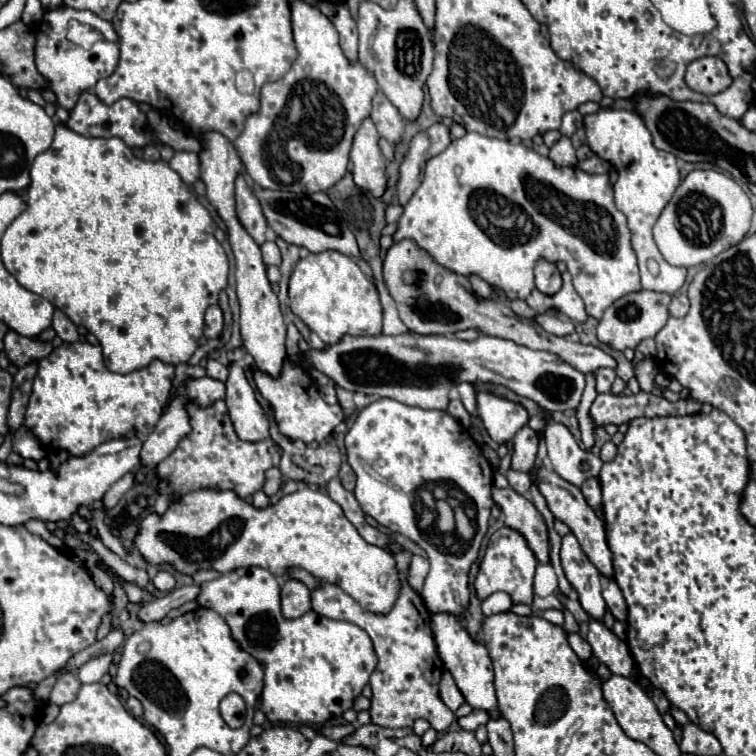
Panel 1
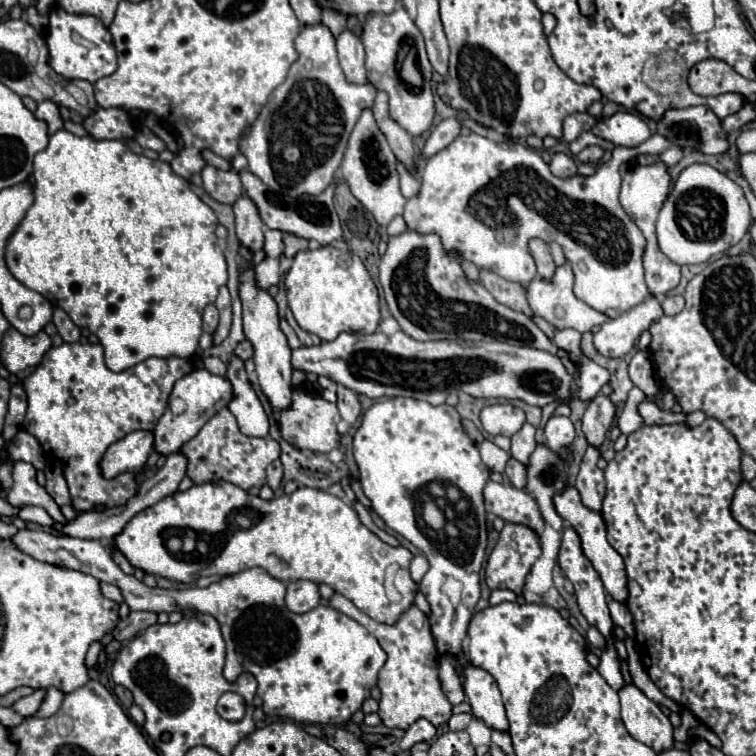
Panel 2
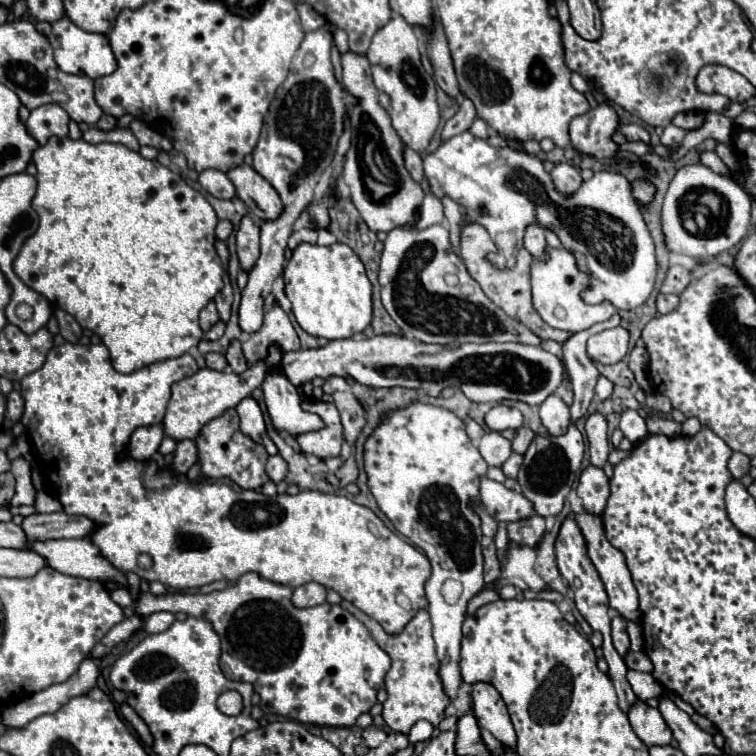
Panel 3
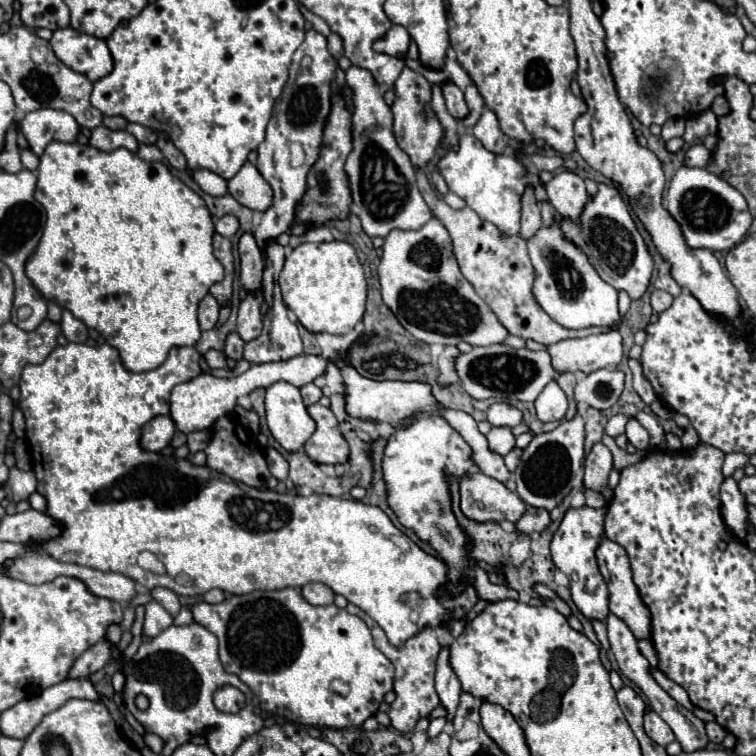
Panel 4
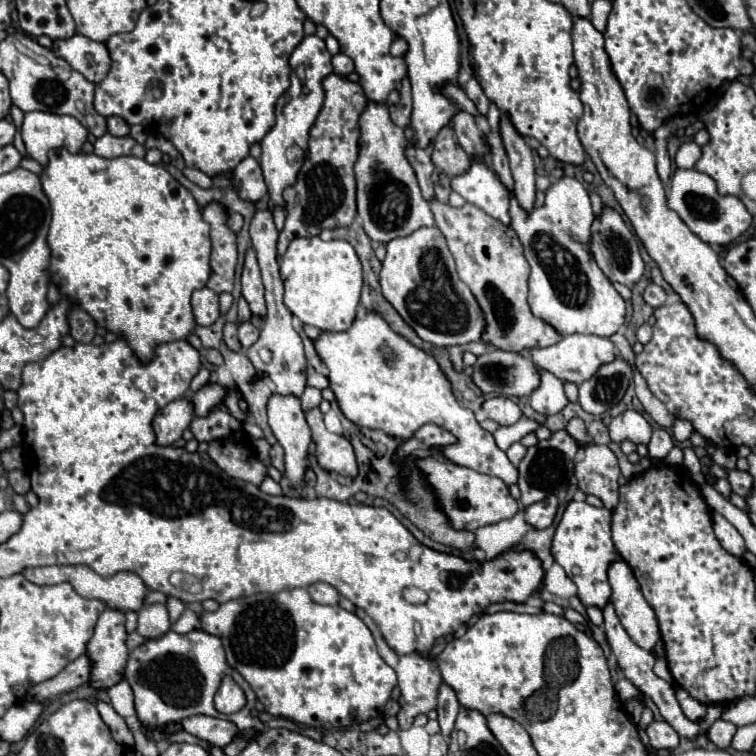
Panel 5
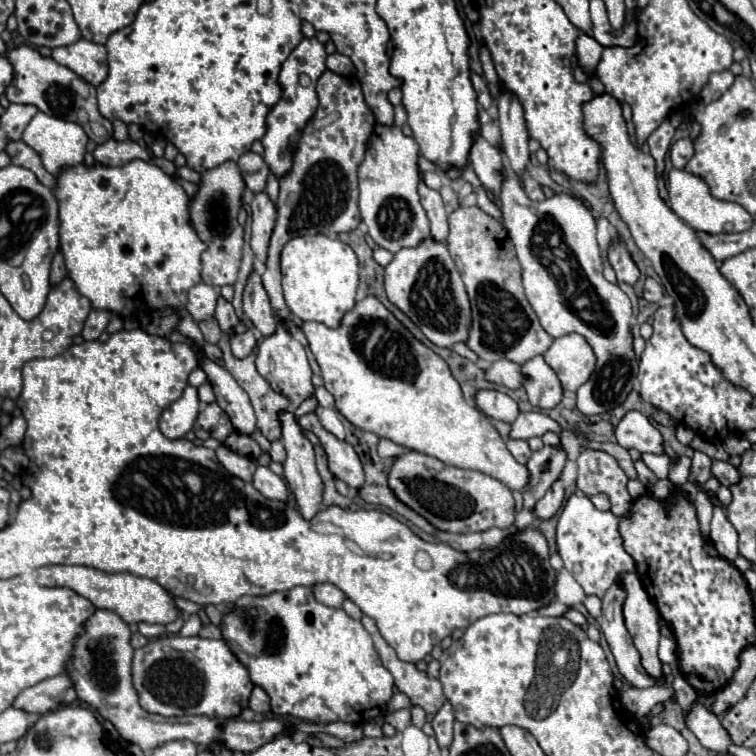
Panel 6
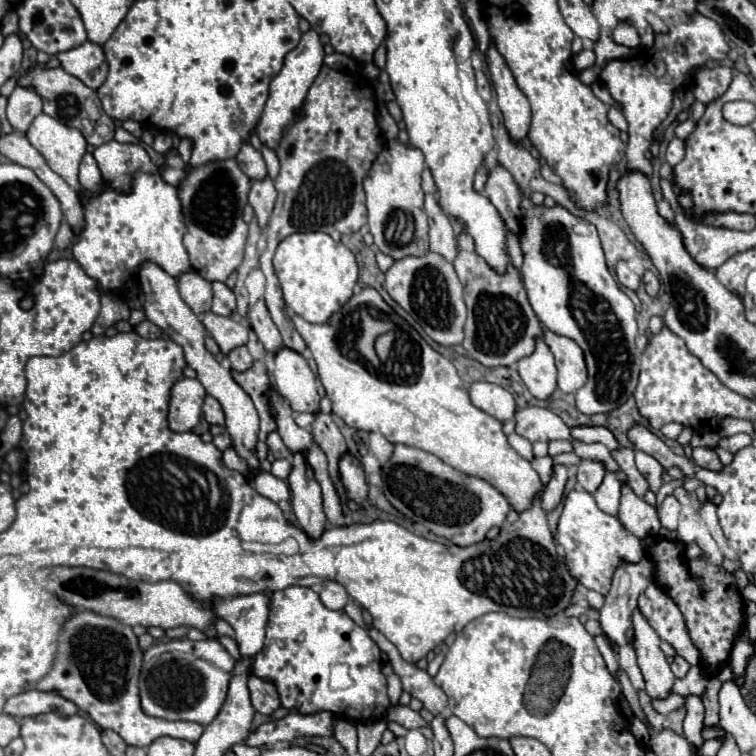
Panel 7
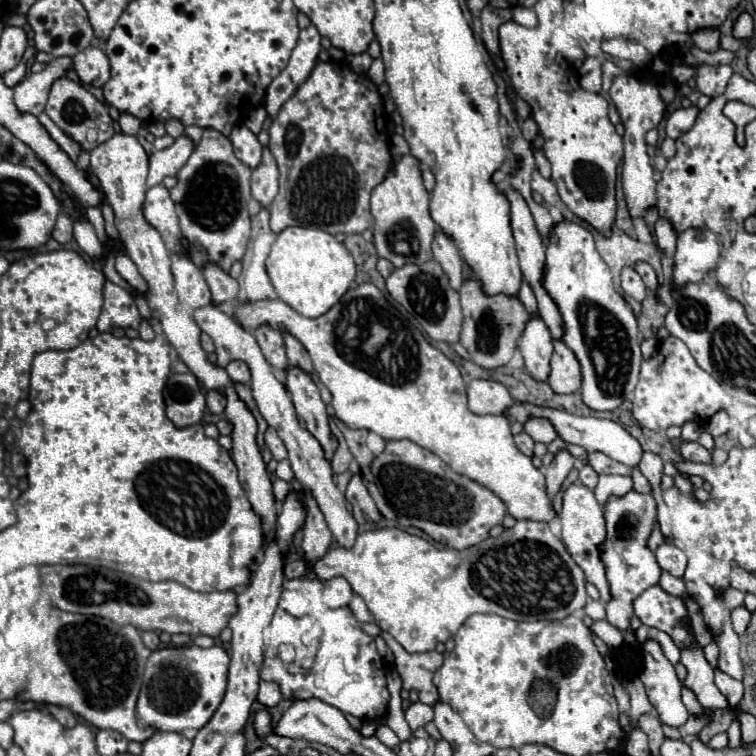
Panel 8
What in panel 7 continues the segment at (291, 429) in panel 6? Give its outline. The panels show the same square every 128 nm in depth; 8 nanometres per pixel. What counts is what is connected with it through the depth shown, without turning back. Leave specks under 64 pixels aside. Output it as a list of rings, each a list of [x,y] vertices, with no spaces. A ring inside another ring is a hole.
[[[304,454],[292,456],[292,472],[288,478],[292,490],[292,506],[300,528],[310,540],[318,540],[328,526],[326,514],[322,510],[322,492],[314,478],[314,472],[306,464]]]

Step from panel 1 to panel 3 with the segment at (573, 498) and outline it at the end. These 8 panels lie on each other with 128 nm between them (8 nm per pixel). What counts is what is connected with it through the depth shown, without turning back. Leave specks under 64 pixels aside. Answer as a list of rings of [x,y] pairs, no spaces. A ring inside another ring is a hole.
[[[578,514],[576,516],[576,522],[578,526],[582,528],[582,534],[588,542],[588,554],[590,554],[590,560],[592,564],[596,566],[604,586],[606,586],[606,592],[608,592],[608,598],[610,598],[610,606],[626,620],[632,620],[632,622],[638,622],[640,620],[640,610],[638,610],[638,592],[632,584],[632,578],[630,578],[630,570],[626,566],[626,560],[624,560],[624,554],[614,548],[608,538],[604,536],[604,528],[602,528],[602,520],[600,516],[594,516],[594,514]]]

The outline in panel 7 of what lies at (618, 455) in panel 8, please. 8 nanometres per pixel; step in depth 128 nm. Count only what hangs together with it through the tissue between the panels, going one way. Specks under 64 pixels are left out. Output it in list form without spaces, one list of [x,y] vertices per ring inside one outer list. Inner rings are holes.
[[[570,426],[570,434],[574,440],[586,442],[586,444],[602,442],[608,450],[622,448],[620,442],[616,440],[616,436],[612,434],[612,430],[608,430],[606,426]]]

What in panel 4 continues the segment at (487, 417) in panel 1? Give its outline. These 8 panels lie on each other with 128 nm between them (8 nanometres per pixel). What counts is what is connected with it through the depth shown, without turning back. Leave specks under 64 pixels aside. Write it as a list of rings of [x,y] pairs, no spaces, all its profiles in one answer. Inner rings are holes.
[[[496,402],[488,408],[488,422],[492,426],[508,426],[514,428],[522,422],[522,412],[516,406],[510,406],[506,402]]]

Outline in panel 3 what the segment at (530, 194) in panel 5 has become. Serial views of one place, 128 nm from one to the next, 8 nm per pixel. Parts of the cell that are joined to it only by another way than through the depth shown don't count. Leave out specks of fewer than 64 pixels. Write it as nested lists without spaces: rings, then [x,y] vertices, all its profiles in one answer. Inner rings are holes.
[[[530,224],[526,228],[524,248],[536,258],[542,258],[546,254],[546,238],[544,238],[544,228],[540,224]]]

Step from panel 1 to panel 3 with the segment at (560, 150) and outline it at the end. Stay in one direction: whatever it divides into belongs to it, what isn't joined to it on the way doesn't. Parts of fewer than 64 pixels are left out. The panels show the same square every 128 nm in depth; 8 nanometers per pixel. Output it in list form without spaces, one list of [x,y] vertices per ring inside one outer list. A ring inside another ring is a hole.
[[[566,162],[556,164],[550,176],[552,176],[552,182],[556,184],[556,190],[562,196],[572,196],[572,192],[576,192],[576,188],[580,188],[580,184],[582,184],[582,176],[580,176],[578,168],[572,164],[566,164]]]

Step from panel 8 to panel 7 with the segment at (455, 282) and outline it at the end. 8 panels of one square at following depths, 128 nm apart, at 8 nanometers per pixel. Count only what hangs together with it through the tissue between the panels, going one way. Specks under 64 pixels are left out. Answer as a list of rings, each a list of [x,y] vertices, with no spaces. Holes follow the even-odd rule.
[[[426,196],[426,214],[430,222],[430,250],[444,256],[448,262],[456,258],[456,236],[448,216],[438,206],[436,196]]]

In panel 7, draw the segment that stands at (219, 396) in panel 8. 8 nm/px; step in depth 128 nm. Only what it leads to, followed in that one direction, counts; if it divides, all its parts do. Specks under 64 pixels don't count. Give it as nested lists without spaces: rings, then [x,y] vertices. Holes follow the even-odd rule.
[[[206,396],[204,400],[204,406],[202,406],[202,412],[204,412],[204,418],[210,422],[210,424],[224,424],[224,412],[220,408],[220,402],[212,396]]]

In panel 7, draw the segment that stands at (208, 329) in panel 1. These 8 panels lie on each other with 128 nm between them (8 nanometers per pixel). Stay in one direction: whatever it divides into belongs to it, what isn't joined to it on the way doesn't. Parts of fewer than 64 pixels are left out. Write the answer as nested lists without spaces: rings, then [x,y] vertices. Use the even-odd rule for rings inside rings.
[[[182,272],[178,276],[178,290],[182,300],[192,308],[196,316],[202,316],[212,306],[212,286],[198,272]]]

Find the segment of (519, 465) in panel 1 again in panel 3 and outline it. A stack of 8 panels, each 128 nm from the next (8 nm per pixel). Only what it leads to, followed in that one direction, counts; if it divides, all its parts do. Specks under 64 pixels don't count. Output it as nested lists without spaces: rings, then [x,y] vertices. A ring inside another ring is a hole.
[[[520,428],[520,430],[516,432],[516,438],[512,440],[512,450],[518,452],[518,454],[524,454],[524,452],[528,450],[532,438],[534,438],[534,432],[532,432],[530,428]]]

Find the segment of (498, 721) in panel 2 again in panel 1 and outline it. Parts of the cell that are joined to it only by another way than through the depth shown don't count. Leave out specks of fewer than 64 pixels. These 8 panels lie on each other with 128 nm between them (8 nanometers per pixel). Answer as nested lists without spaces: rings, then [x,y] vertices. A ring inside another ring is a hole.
[[[434,614],[432,616],[432,632],[434,632],[438,654],[444,660],[450,674],[454,676],[456,686],[460,688],[466,702],[474,710],[488,712],[490,718],[500,718],[498,700],[496,700],[496,692],[494,692],[494,672],[492,672],[492,662],[490,662],[486,646],[472,640],[468,636],[462,620],[458,616],[452,616],[452,614]]]

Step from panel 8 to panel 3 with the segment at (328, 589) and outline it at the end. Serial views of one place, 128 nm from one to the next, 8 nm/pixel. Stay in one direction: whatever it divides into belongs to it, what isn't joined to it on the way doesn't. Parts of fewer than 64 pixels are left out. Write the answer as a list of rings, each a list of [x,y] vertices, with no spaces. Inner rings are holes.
[[[308,582],[304,586],[294,588],[292,594],[292,604],[296,608],[308,608],[308,606],[318,606],[326,602],[326,588],[318,582]]]

